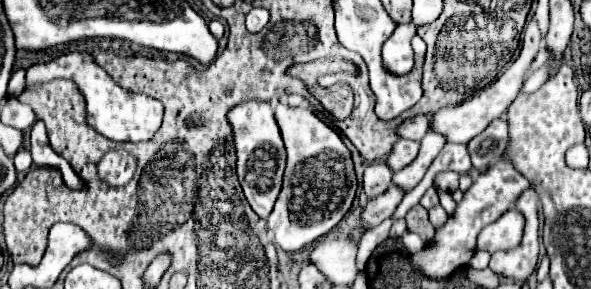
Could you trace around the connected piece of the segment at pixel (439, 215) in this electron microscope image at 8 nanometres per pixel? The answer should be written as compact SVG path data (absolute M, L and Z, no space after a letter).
M440 204L429 210L429 220L434 226L435 230L439 229L445 224L447 214Z

